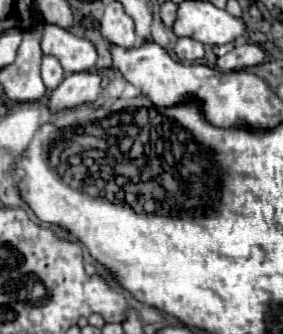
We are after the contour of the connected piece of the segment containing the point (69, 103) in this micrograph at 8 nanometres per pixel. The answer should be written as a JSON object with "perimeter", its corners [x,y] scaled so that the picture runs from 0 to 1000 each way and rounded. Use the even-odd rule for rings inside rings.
{"perimeter":[[[336,213],[251,219],[230,243],[180,278],[173,290],[173,332],[201,338],[216,326],[258,326],[293,308],[329,308],[350,290],[350,249],[357,225]]]}

